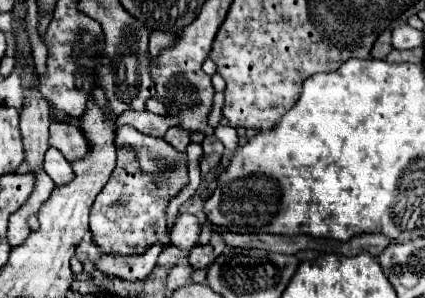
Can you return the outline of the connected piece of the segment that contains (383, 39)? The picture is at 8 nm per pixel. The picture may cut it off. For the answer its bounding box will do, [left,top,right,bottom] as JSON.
[371,30,391,60]

